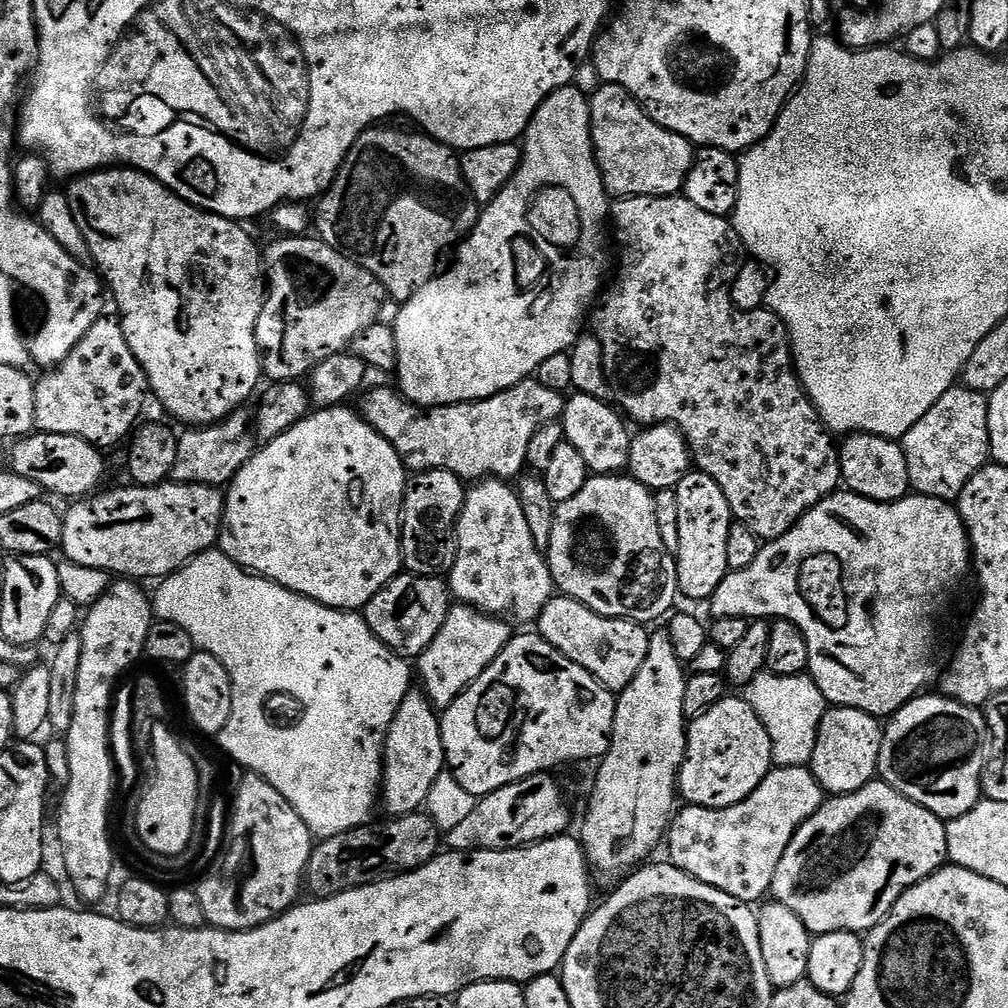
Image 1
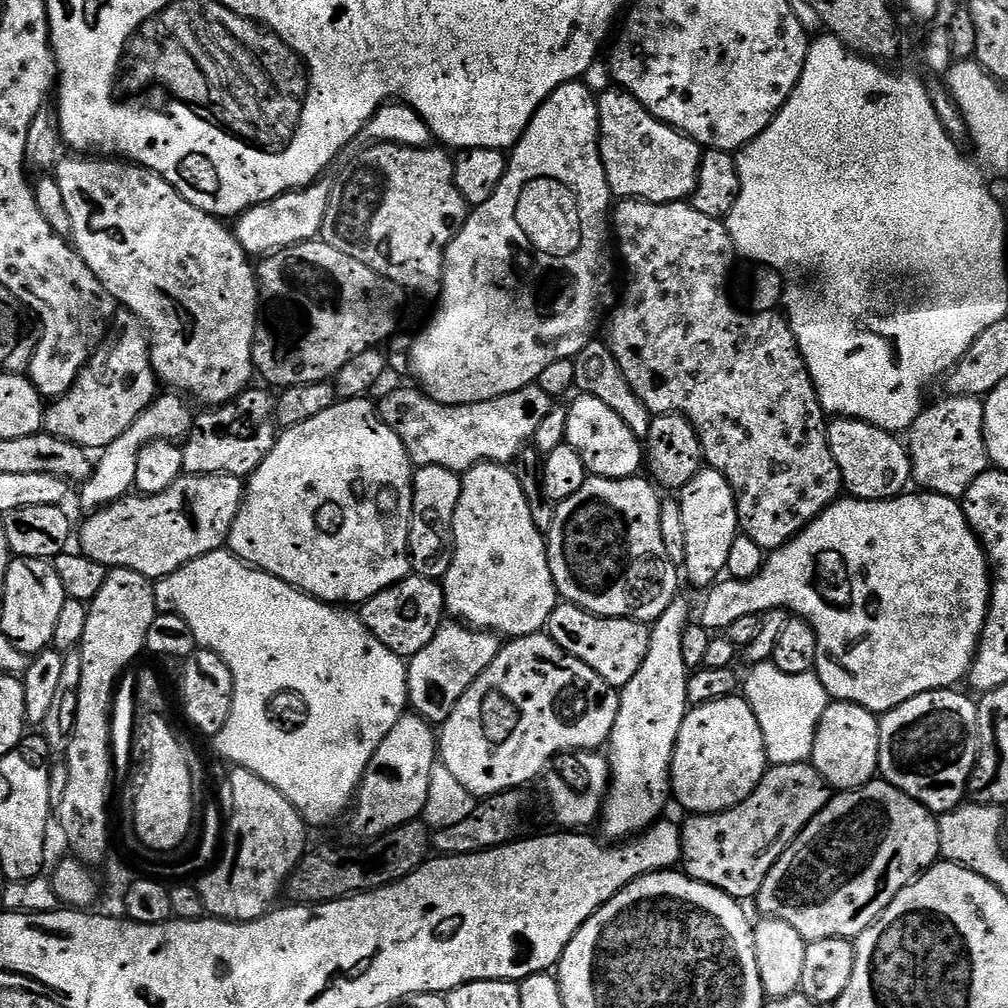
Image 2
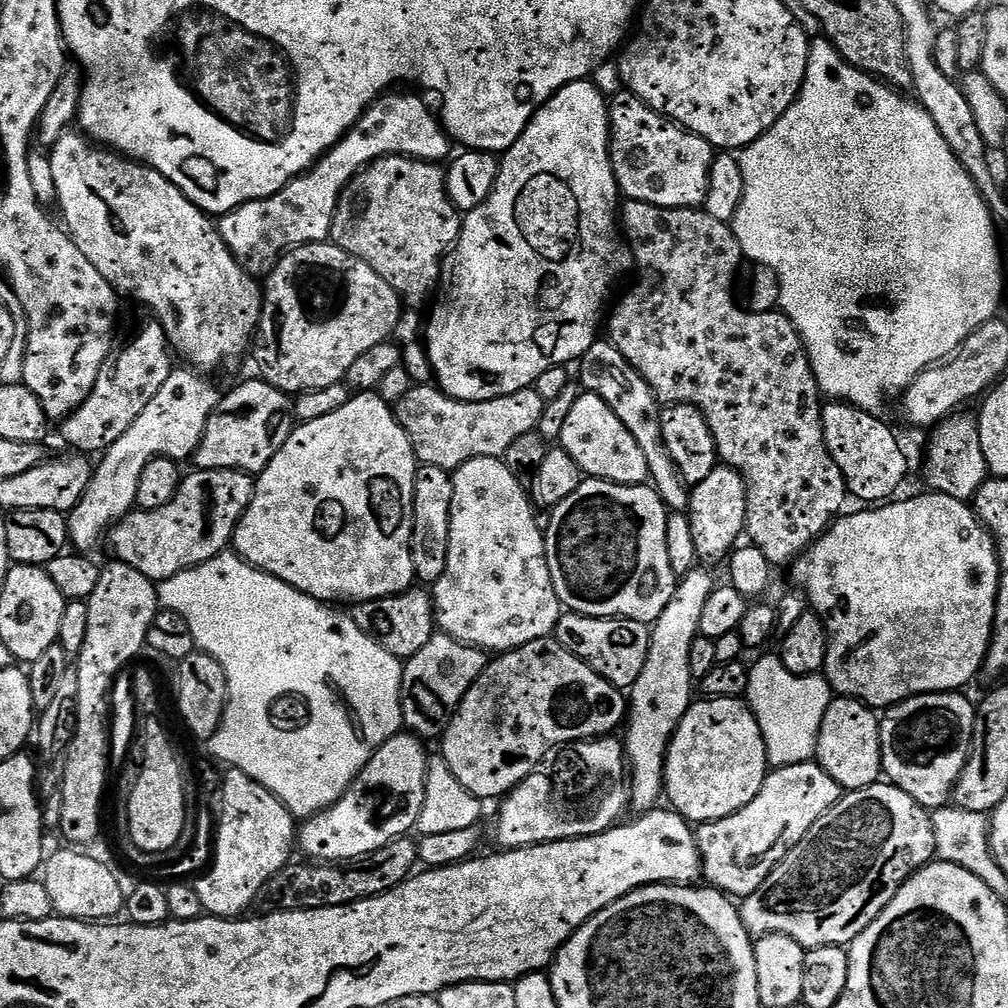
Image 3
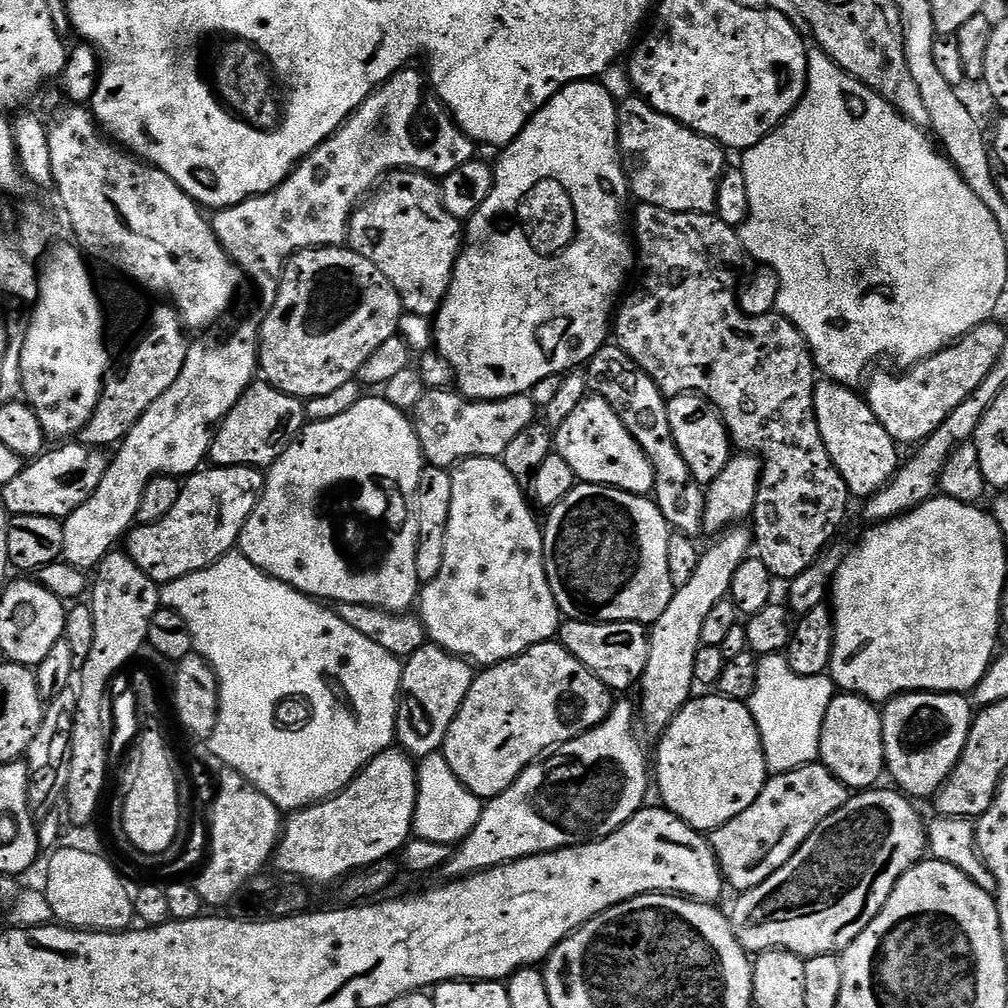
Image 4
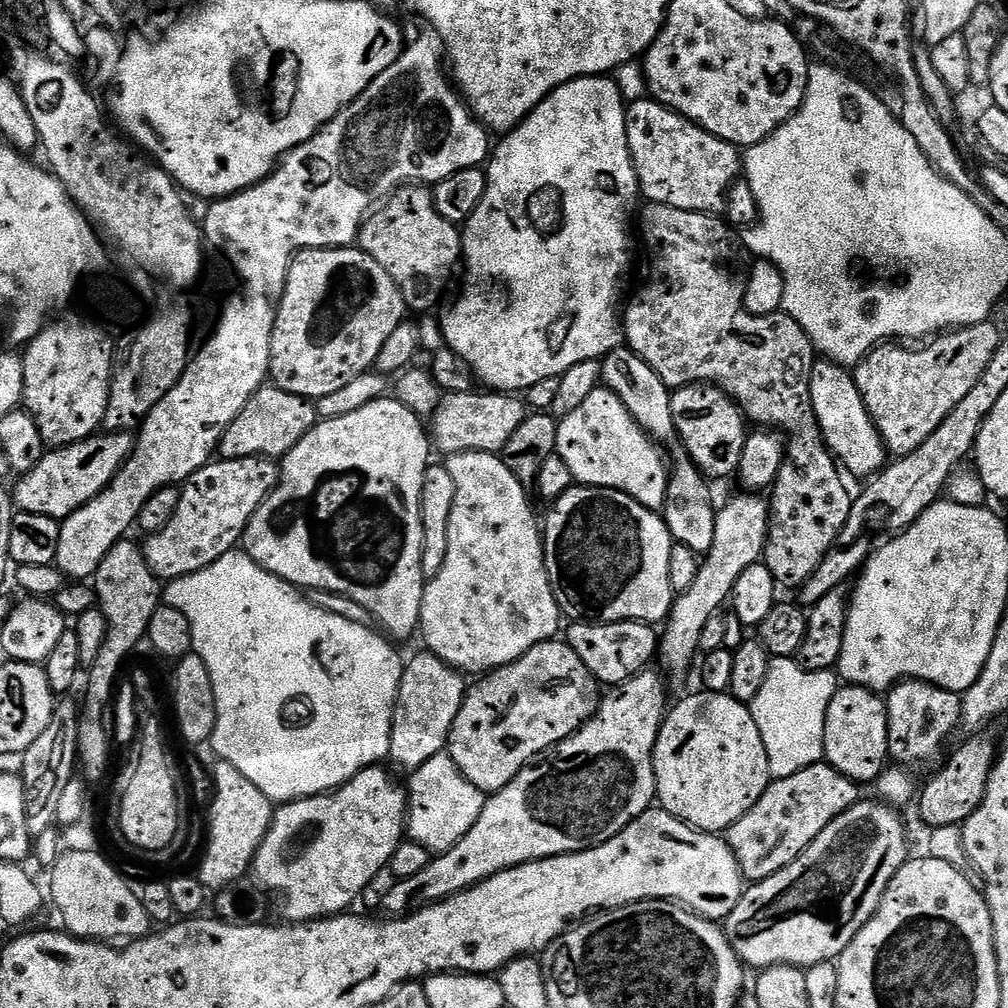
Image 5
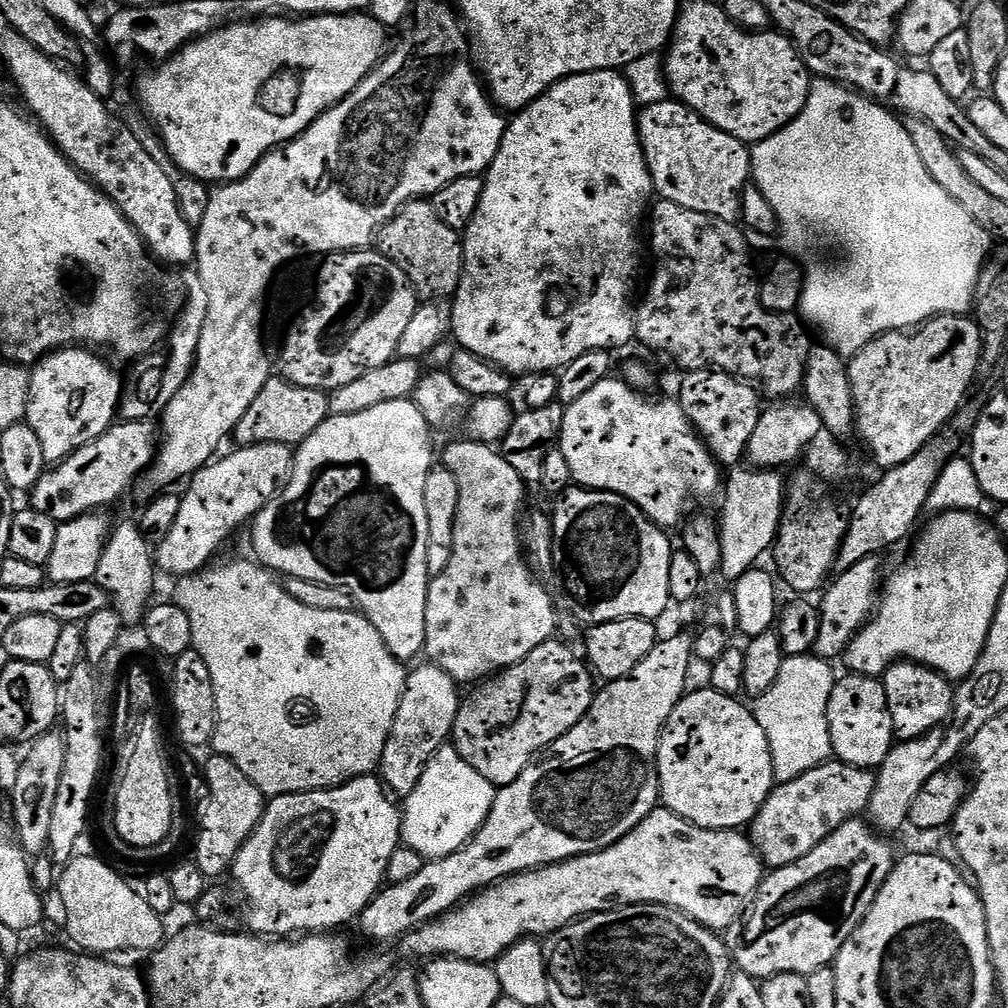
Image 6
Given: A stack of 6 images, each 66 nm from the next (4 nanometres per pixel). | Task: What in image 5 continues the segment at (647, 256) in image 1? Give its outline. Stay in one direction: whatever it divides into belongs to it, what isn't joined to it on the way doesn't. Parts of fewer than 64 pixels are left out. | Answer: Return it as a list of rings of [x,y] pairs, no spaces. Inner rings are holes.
[[[651,202],[645,203],[643,208],[638,216],[638,232],[644,235],[652,269],[640,293],[629,304],[627,301],[623,309],[623,339],[638,358],[657,372],[668,389],[675,390],[687,384],[714,384],[739,406],[753,425],[775,430],[786,437],[784,465],[770,489],[768,543],[764,545],[762,563],[774,574],[777,585],[799,589],[818,570],[830,546],[834,546],[842,526],[846,526],[846,518],[850,518],[854,499],[840,477],[842,472],[837,458],[825,444],[812,412],[811,370],[818,360],[814,342],[787,312],[781,310],[755,316],[744,307],[746,263],[740,257],[742,244],[737,229],[727,219],[710,212],[678,210]]]

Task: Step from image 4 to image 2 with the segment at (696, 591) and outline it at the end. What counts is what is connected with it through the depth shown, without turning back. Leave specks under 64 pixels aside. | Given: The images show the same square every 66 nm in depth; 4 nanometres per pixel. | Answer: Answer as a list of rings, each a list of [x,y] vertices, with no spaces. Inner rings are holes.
[[[683,598],[673,600],[672,605],[651,625],[650,650],[646,650],[646,658],[638,674],[630,678],[626,687],[619,689],[620,705],[614,718],[612,739],[606,748],[610,783],[602,813],[605,841],[624,842],[639,836],[661,819],[663,812],[660,811],[663,810],[664,803],[670,800],[672,759],[678,742],[678,730],[682,730],[684,716],[690,707],[688,703],[690,670],[686,666],[686,658],[682,656],[682,638],[689,623],[687,602]]]

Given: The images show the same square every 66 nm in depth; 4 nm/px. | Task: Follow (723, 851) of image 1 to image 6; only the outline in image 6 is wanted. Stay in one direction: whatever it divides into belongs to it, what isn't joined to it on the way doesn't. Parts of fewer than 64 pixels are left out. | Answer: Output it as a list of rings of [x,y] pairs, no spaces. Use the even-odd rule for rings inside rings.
[[[835,758],[790,782],[777,783],[750,825],[750,841],[761,865],[768,870],[790,866],[810,854],[838,826],[867,813],[875,785],[875,771],[855,768]]]

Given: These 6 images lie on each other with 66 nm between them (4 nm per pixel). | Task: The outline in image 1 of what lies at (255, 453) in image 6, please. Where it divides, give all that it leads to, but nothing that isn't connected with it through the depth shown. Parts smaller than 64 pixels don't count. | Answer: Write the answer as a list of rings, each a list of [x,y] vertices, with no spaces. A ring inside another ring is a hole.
[[[165,482],[153,488],[127,486],[113,492],[101,491],[91,498],[81,499],[69,512],[63,513],[63,559],[78,566],[106,570],[120,578],[145,582],[151,576],[163,578],[178,571],[182,565],[209,551],[220,539],[220,526],[224,523],[225,493],[210,484],[178,484]]]

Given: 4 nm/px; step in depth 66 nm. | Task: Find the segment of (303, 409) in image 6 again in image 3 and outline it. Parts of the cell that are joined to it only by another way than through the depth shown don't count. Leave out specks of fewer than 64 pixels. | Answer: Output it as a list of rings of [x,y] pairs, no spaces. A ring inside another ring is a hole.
[[[262,378],[248,380],[233,392],[224,392],[206,422],[194,455],[195,467],[206,470],[235,470],[258,474],[288,441],[294,427],[294,400],[289,393],[270,386]]]

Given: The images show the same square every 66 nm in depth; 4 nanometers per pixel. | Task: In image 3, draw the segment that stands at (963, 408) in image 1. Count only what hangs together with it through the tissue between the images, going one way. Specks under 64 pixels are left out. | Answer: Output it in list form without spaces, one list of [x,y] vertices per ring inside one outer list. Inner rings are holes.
[[[953,414],[940,421],[931,429],[928,440],[928,457],[924,460],[924,480],[933,492],[941,492],[950,498],[965,502],[975,497],[985,480],[989,479],[986,454],[982,454],[980,425],[975,419],[964,414]]]

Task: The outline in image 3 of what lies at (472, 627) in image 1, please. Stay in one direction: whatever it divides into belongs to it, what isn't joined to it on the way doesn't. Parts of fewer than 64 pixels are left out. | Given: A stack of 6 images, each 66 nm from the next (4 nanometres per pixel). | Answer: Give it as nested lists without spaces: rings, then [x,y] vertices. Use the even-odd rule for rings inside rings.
[[[434,634],[418,654],[407,657],[400,687],[404,728],[425,742],[443,737],[462,698],[490,663],[489,653],[443,634]]]

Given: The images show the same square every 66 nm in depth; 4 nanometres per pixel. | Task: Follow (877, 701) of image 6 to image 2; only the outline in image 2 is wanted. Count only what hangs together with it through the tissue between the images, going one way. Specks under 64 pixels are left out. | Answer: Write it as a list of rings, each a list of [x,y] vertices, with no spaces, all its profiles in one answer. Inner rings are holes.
[[[841,700],[829,703],[816,727],[814,750],[810,763],[818,770],[818,774],[824,779],[825,784],[833,789],[860,788],[864,784],[870,783],[877,775],[880,766],[880,722],[877,713]]]

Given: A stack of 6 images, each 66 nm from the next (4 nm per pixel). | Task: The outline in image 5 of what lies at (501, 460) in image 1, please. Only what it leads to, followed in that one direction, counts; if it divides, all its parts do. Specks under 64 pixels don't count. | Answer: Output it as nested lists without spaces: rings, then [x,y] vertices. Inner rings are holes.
[[[473,390],[445,395],[430,417],[430,440],[445,457],[463,452],[503,453],[514,430],[522,426],[526,404],[519,395],[495,390]]]

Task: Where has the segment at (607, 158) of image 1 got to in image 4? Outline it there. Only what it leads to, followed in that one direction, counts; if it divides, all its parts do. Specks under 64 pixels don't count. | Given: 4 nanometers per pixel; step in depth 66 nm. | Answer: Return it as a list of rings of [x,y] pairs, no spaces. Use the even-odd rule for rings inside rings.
[[[636,94],[628,100],[619,101],[616,117],[618,118],[616,138],[620,146],[620,158],[624,172],[628,175],[631,195],[639,203],[662,206],[666,210],[675,212],[715,213],[718,182],[726,167],[726,161],[724,161],[726,152],[721,145],[708,136],[690,130],[674,118],[654,110]]]

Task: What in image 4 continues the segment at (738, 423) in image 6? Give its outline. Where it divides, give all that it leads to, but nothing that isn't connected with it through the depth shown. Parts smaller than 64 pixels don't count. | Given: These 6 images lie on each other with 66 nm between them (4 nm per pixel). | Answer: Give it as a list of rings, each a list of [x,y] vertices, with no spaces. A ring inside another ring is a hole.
[[[683,392],[677,396],[667,397],[668,409],[666,418],[669,419],[670,432],[682,460],[689,467],[692,478],[701,486],[706,486],[726,470],[734,455],[734,445],[724,425],[724,420],[705,396],[696,392]]]

